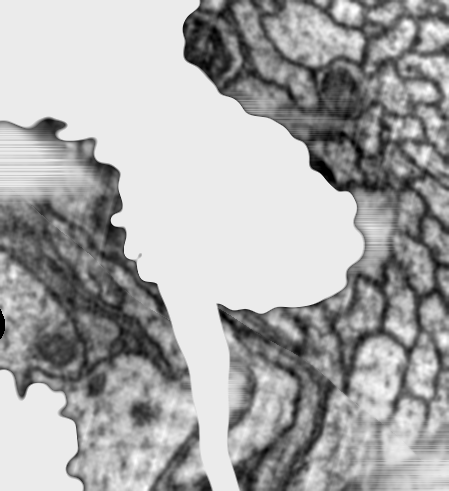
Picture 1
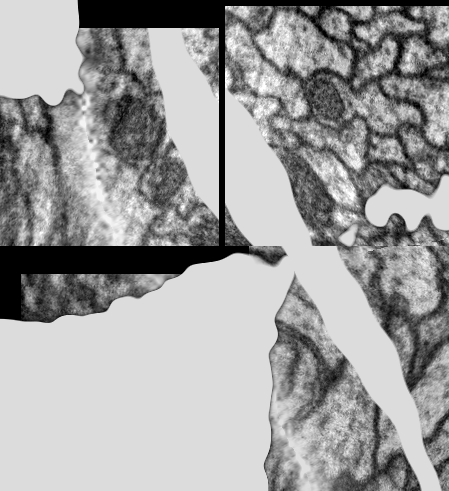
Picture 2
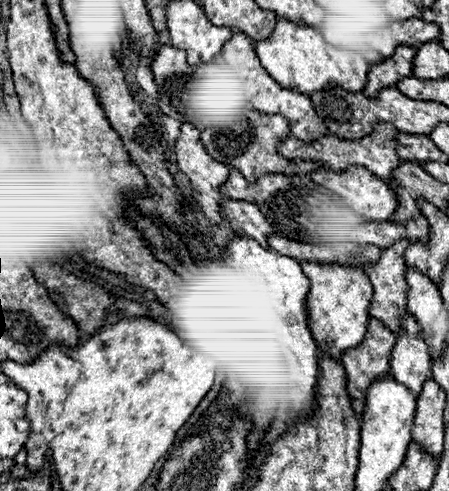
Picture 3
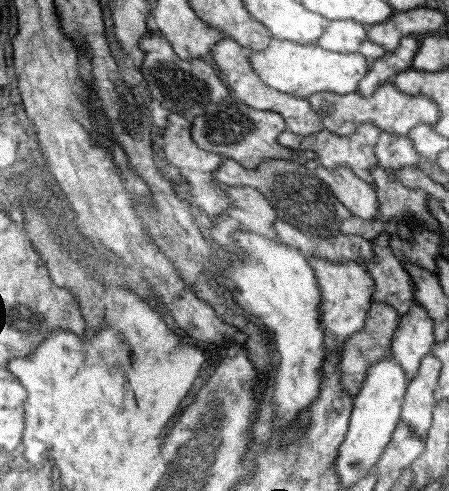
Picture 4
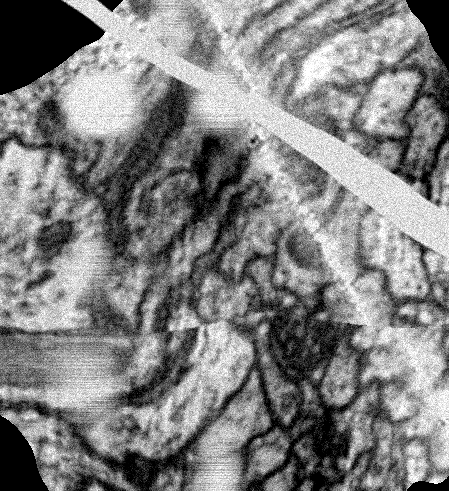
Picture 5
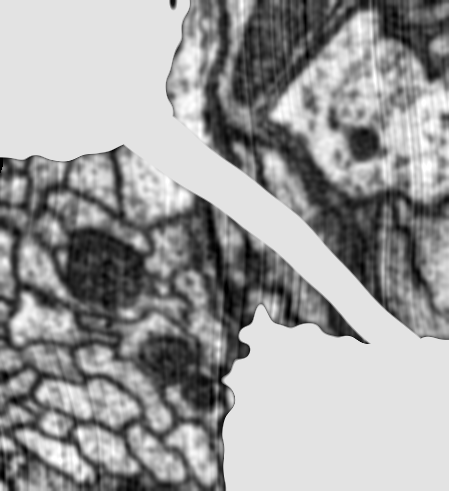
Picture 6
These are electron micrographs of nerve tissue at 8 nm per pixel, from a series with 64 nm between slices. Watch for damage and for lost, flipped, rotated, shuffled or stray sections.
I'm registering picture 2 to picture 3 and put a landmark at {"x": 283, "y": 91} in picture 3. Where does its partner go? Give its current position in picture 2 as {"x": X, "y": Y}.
{"x": 285, "y": 81}

